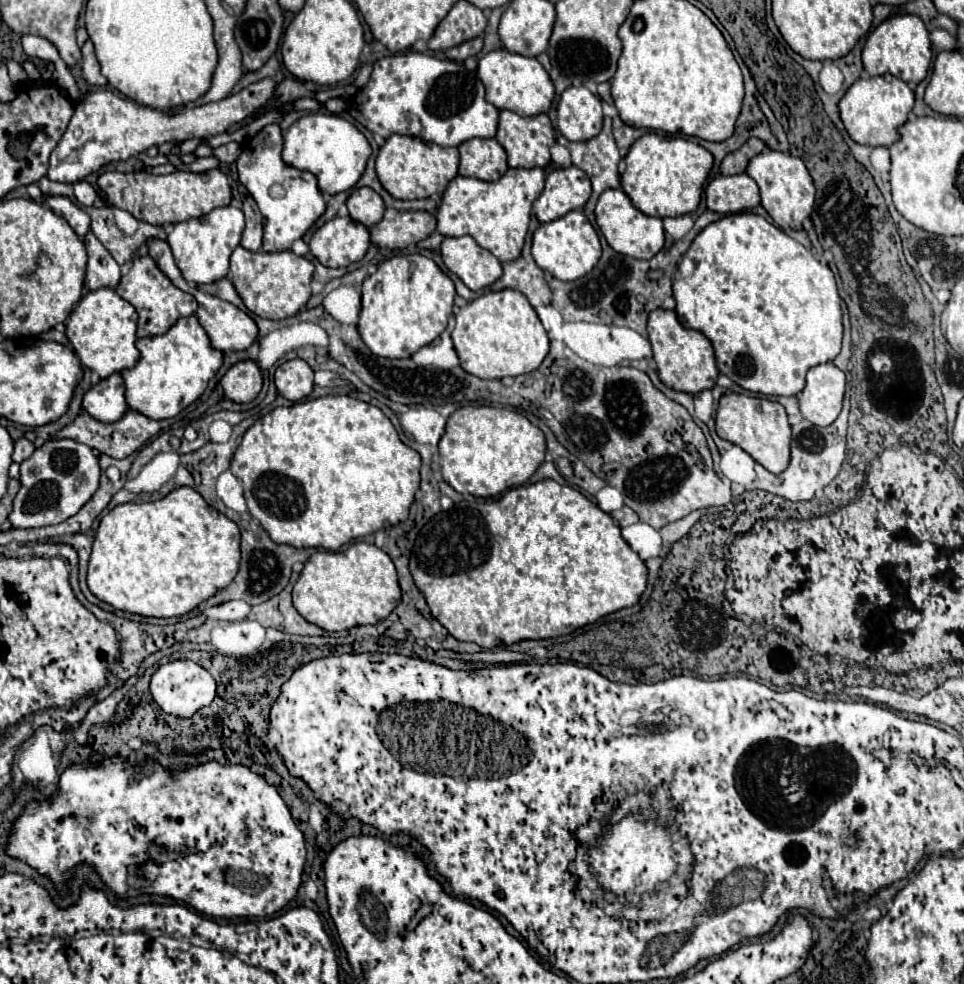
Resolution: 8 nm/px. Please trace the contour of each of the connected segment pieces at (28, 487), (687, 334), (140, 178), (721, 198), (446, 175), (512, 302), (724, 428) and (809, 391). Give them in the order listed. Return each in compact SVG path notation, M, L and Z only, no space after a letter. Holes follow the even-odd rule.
M48 440L20 464L20 490L8 516L12 528L40 528L60 524L74 516L98 490L100 466L92 448L74 440ZM36 490L40 502L36 502Z
M656 308L648 316L648 338L654 350L654 360L658 364L660 380L674 390L696 394L708 388L714 388L718 378L714 348L710 340L692 328L684 328L674 310Z
M214 168L202 174L174 172L174 174L148 174L144 170L132 174L106 172L98 178L98 186L106 192L106 204L130 212L134 218L150 224L176 224L190 218L206 216L210 210L228 206L232 200L226 176Z
M748 174L716 176L706 186L706 206L718 214L744 212L760 204L758 184Z
M392 134L378 152L376 174L380 184L398 200L416 200L442 194L448 182L458 176L458 150L442 148L412 136Z
M510 288L486 292L468 302L456 314L452 340L462 368L478 378L504 378L534 372L548 356L550 346L548 332L544 330L528 298L522 292Z
M726 392L716 410L716 432L722 440L728 440L746 450L768 472L780 474L790 462L790 424L784 406L774 400L754 398L744 394Z
M832 362L810 368L806 386L798 394L802 416L816 426L830 426L842 410L844 388L846 376Z

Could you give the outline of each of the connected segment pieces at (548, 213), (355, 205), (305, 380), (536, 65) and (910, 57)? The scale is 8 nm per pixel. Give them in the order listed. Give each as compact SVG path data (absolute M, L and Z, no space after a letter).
M576 166L556 168L548 172L546 186L534 202L534 212L540 222L562 218L570 210L582 208L590 198L590 178Z
M356 188L352 190L352 194L346 200L350 218L364 224L366 228L374 226L376 222L382 220L384 214L384 202L382 198L370 190L370 188Z
M300 358L288 360L282 366L278 366L278 370L274 374L274 384L284 398L298 402L312 392L314 370Z
M504 48L488 52L478 60L478 78L486 88L486 100L498 110L512 110L520 116L536 116L548 112L554 98L554 84L536 58L512 54Z
M896 14L886 18L880 26L876 26L864 44L862 63L870 76L880 76L890 72L892 76L904 82L922 82L928 74L932 62L932 44L928 38L928 30L918 16L912 14Z

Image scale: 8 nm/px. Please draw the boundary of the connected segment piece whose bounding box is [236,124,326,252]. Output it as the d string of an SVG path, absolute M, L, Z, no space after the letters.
M268 124L242 148L236 160L240 182L252 194L264 216L264 238L262 238L264 252L290 250L292 242L302 238L308 232L308 228L318 220L318 216L322 216L322 212L326 210L326 200L316 186L316 176L286 166L280 158L280 152L282 152L280 126Z

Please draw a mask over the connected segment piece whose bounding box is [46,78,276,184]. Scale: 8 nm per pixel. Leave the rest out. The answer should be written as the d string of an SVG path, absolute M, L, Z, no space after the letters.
M264 78L240 90L238 94L230 94L230 98L224 98L220 102L210 102L204 106L188 104L186 108L176 108L172 114L140 106L134 100L120 98L108 90L90 92L84 102L76 104L68 130L50 154L50 166L46 176L54 182L76 184L84 180L88 174L98 172L106 164L138 156L140 152L146 152L150 146L160 146L170 140L208 138L222 134L232 124L242 122L246 116L254 114L254 110L264 106L268 98L274 94L274 86L276 84L272 78Z

